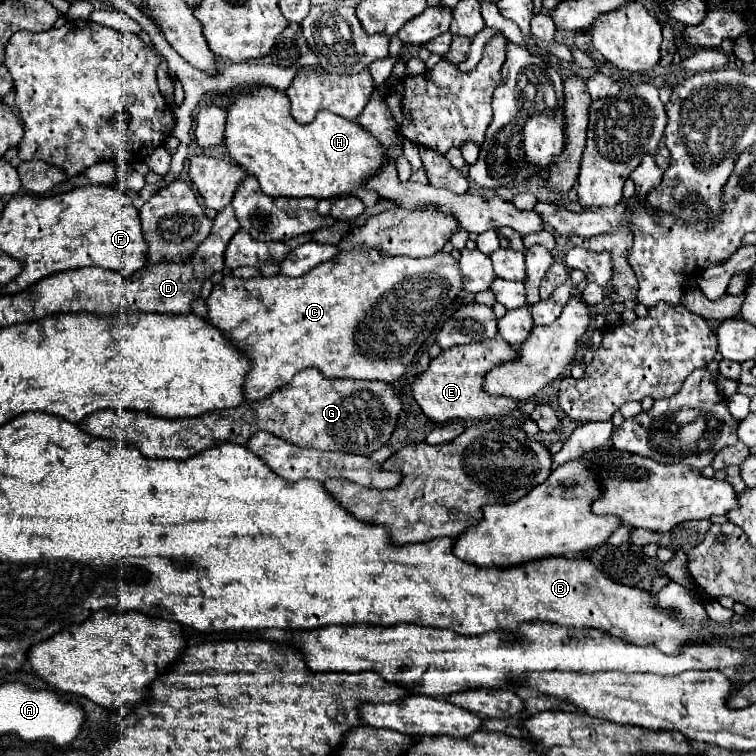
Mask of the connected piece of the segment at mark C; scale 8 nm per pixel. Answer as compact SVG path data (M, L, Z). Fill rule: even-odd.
M354 248L336 254L336 258L298 278L276 274L244 280L228 274L214 284L206 300L206 320L222 330L224 338L252 362L252 370L244 378L244 396L248 402L256 402L288 384L294 374L304 368L318 368L326 378L396 382L412 364L424 340L434 332L438 318L460 290L462 276L452 254L438 252L432 258L384 258L378 250Z

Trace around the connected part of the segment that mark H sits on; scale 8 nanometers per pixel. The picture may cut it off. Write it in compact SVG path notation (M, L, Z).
M260 88L254 94L240 96L228 106L228 124L226 124L226 146L232 156L246 172L254 174L264 190L264 194L272 198L306 198L312 196L316 200L336 198L352 194L360 188L368 178L372 178L386 162L386 148L368 134L358 122L336 116L328 110L322 110L314 122L302 126L294 122L288 110L286 94L274 88Z

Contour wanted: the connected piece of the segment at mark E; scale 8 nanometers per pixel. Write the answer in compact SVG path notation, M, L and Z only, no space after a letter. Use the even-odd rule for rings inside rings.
M500 336L492 340L452 346L448 350L442 350L436 358L432 358L428 370L422 372L412 382L412 396L422 408L424 416L428 416L432 422L480 420L486 416L508 414L516 410L516 400L504 396L490 396L482 390L482 384L484 384L484 374L488 370L512 358L516 358L516 350L508 346L508 342L504 342Z

